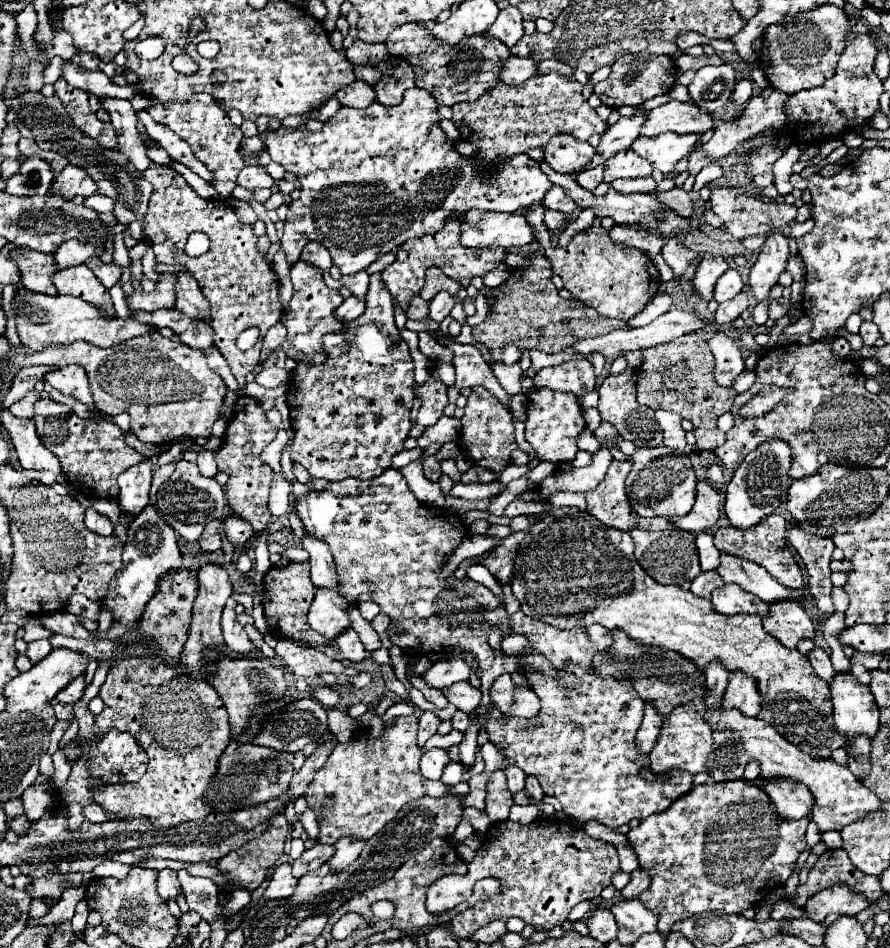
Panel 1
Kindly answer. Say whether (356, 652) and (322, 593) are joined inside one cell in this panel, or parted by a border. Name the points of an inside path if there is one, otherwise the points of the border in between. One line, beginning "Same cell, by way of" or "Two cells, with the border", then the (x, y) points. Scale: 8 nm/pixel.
Two cells, with the border (332, 642), (335, 640), (335, 637), (339, 635), (339, 633), (342, 633), (343, 631), (345, 631), (346, 628), (349, 628), (350, 626)

